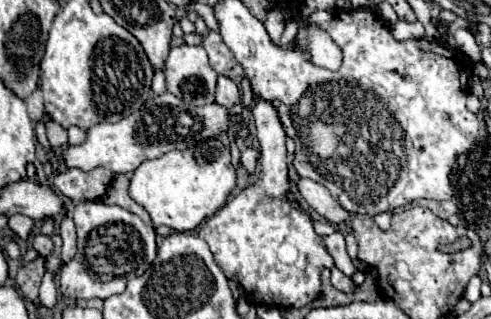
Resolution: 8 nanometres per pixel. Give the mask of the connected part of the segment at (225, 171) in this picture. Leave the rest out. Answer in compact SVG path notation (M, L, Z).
M214 138L194 144L194 148L186 148L186 152L172 150L160 158L142 162L132 174L128 194L146 208L156 228L168 226L176 232L190 232L224 206L234 186L236 170L230 164L230 150Z

